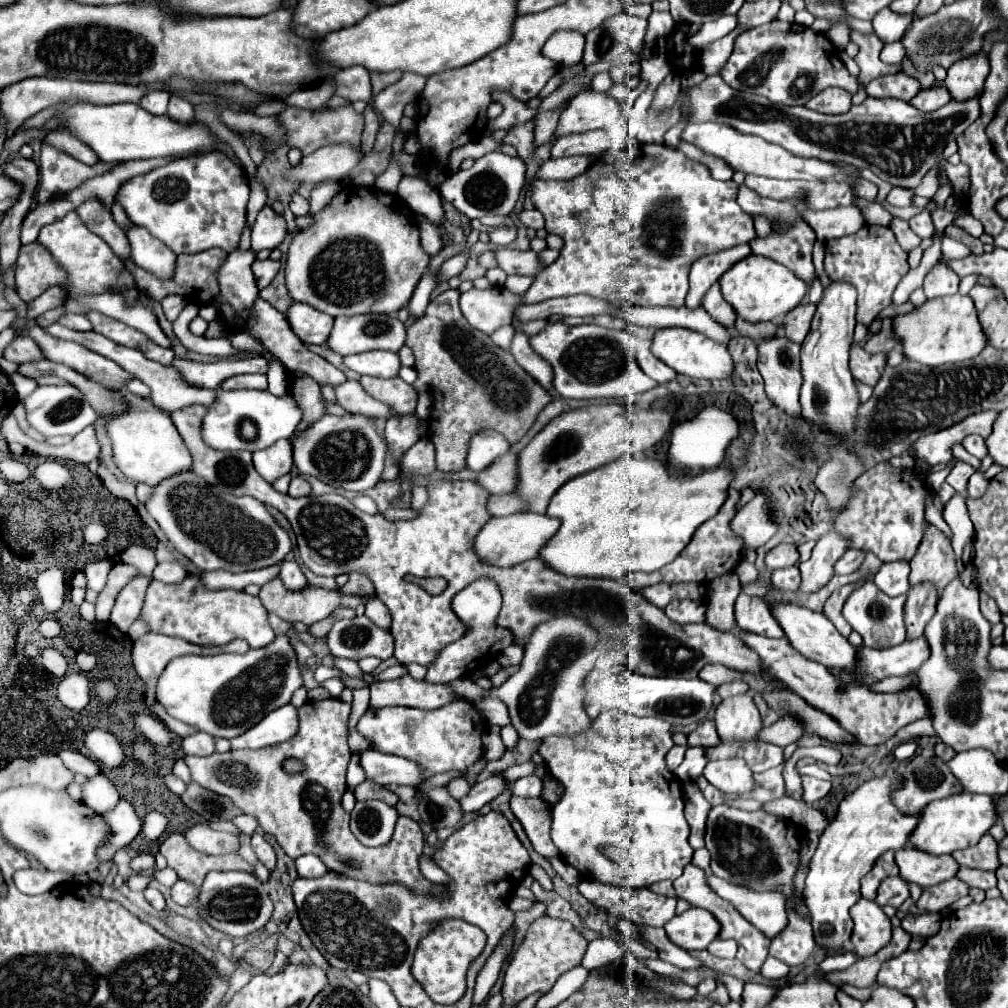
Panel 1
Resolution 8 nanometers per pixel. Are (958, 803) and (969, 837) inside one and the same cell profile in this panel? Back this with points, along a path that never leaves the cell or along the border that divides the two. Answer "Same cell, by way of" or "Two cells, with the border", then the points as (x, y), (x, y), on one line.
Same cell, by way of (967, 812)

